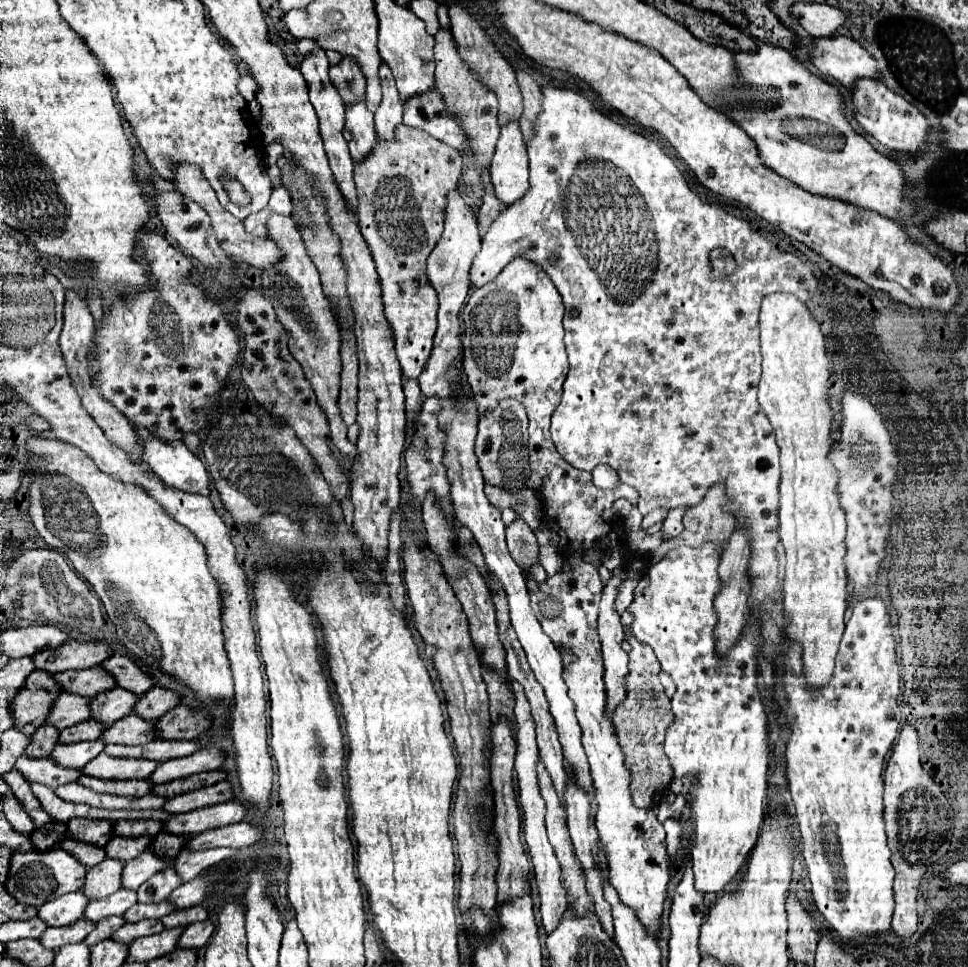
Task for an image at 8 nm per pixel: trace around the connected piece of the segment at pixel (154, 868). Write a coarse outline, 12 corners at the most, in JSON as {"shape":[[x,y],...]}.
{"shape":[[144,851],[128,861],[122,873],[124,889],[138,889],[146,879],[174,867],[174,859],[158,859]]}

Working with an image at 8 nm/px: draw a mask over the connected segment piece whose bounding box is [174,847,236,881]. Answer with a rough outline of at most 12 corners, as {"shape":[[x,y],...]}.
{"shape":[[236,849],[182,851],[176,871],[192,881],[208,867],[236,855]]}

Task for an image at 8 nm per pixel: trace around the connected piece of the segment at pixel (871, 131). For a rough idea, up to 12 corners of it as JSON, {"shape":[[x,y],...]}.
{"shape":[[882,81],[852,89],[858,125],[884,147],[922,151],[926,117]]}

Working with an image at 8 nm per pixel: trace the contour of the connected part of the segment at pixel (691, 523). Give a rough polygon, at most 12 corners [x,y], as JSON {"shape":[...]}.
{"shape":[[714,485],[704,501],[684,513],[684,531],[652,551],[714,543],[718,553],[734,531],[722,511],[728,497]]}

